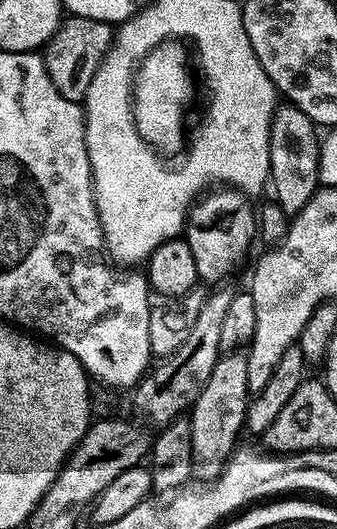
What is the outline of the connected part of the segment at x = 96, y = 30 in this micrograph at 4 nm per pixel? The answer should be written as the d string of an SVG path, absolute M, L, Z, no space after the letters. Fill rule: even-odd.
M75 16L65 17L56 29L56 35L42 50L44 66L48 70L50 80L54 80L54 88L58 88L58 92L66 96L66 100L83 103L90 88L90 80L94 80L94 72L98 72L98 64L102 64L113 41L113 23Z

